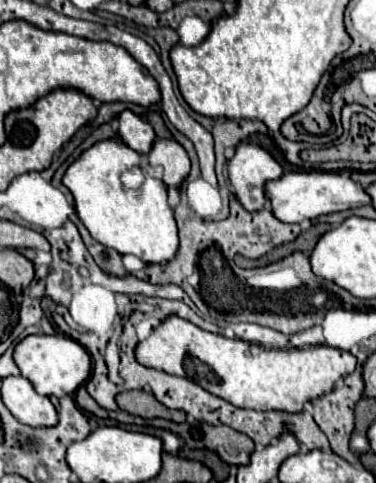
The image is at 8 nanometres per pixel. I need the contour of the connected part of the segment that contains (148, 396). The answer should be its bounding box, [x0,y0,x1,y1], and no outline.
[116,389,185,423]

